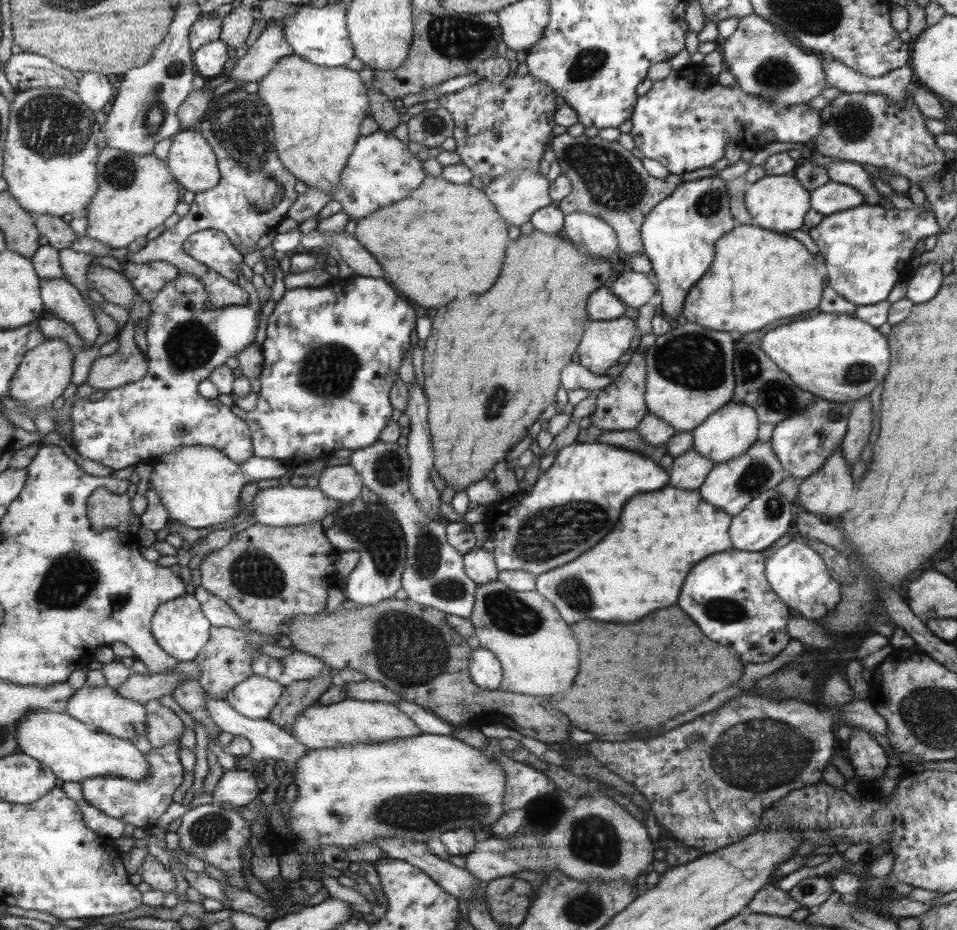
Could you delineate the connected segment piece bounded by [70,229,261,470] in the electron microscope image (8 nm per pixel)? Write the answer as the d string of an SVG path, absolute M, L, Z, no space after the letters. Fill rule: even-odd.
M202 230L190 234L184 243L187 256L195 258L198 264L218 272L238 284L250 295L250 302L246 305L230 305L222 308L206 307L206 286L200 278L180 272L174 280L166 283L160 293L152 299L150 317L147 319L146 342L148 349L143 352L148 362L148 371L141 380L130 382L125 387L114 388L104 396L92 402L82 397L75 401L71 409L72 446L80 456L100 462L113 470L134 469L140 462L152 462L154 458L183 446L209 446L221 450L229 455L239 465L254 456L252 431L244 424L244 419L236 415L227 405L218 399L205 398L198 394L198 384L204 382L220 364L224 364L230 356L236 356L242 350L254 343L258 332L258 312L260 312L260 294L252 286L250 280L244 278L240 272L242 254L233 246L228 236L220 230Z

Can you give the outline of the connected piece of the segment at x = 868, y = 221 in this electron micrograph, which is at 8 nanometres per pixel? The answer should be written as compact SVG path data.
M864 203L842 213L824 215L822 222L805 234L808 242L818 244L824 256L830 288L857 306L886 301L896 282L906 274L916 244L941 232L935 214L923 208L893 209L894 216L880 204Z

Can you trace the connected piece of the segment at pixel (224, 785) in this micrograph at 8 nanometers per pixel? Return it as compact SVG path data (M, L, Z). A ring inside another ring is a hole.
M225 769L216 788L212 789L215 804L240 808L252 806L259 797L256 778L250 771Z

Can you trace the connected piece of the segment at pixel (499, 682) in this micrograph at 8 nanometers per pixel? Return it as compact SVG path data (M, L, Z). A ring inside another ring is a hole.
M476 648L469 658L472 679L484 690L496 690L504 685L504 668L496 655L486 648Z

